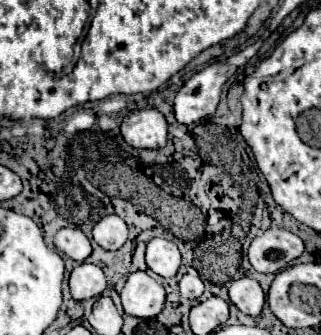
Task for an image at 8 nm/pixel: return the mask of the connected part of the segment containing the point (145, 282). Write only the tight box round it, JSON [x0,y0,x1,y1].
[120,272,166,318]

